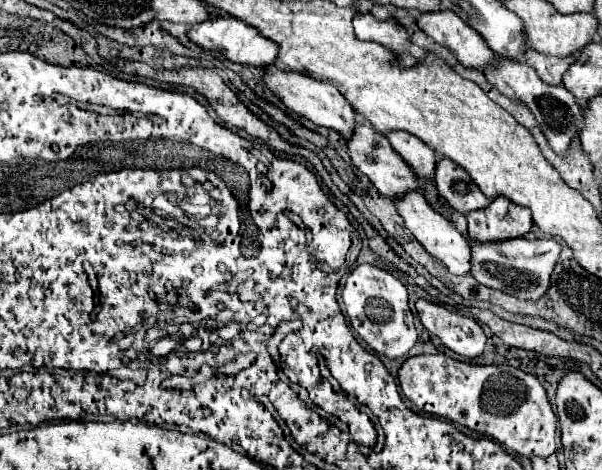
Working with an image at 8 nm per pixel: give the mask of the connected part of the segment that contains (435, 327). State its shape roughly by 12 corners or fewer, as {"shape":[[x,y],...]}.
{"shape":[[425,298],[423,326],[465,358],[481,356],[487,338],[477,320]]}

